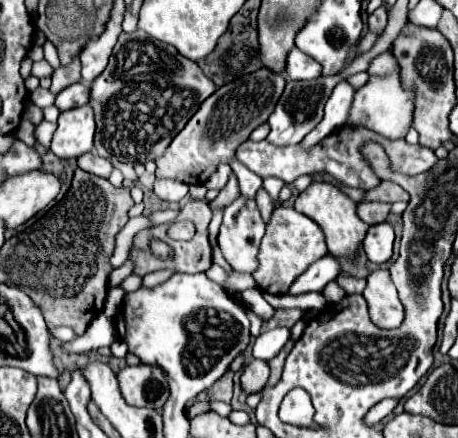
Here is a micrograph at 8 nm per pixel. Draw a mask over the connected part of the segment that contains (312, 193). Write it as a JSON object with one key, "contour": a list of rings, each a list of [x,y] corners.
{"contour":[[[313,182],[305,192],[301,192],[297,196],[295,210],[309,216],[313,222],[319,224],[319,228],[325,234],[327,248],[331,254],[335,254],[335,258],[347,258],[349,262],[353,262],[357,258],[357,252],[369,230],[369,226],[357,216],[357,202],[353,202],[349,196],[339,192],[333,184]]]}

